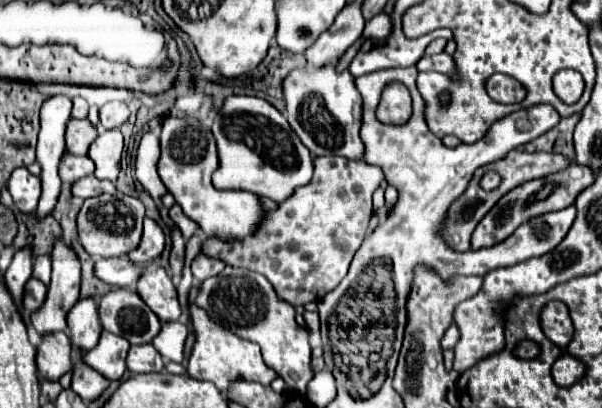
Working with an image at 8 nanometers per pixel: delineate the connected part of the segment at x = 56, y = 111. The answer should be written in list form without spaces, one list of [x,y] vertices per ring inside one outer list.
[[[53,96],[49,98],[43,108],[41,108],[41,132],[39,132],[39,142],[37,142],[37,162],[41,166],[41,198],[39,198],[39,206],[35,210],[35,218],[41,220],[45,218],[47,214],[53,212],[55,204],[57,204],[57,198],[59,198],[59,188],[61,188],[61,180],[57,176],[57,166],[59,166],[59,158],[65,150],[65,140],[63,140],[63,134],[65,134],[65,124],[71,116],[71,100],[67,96]]]

